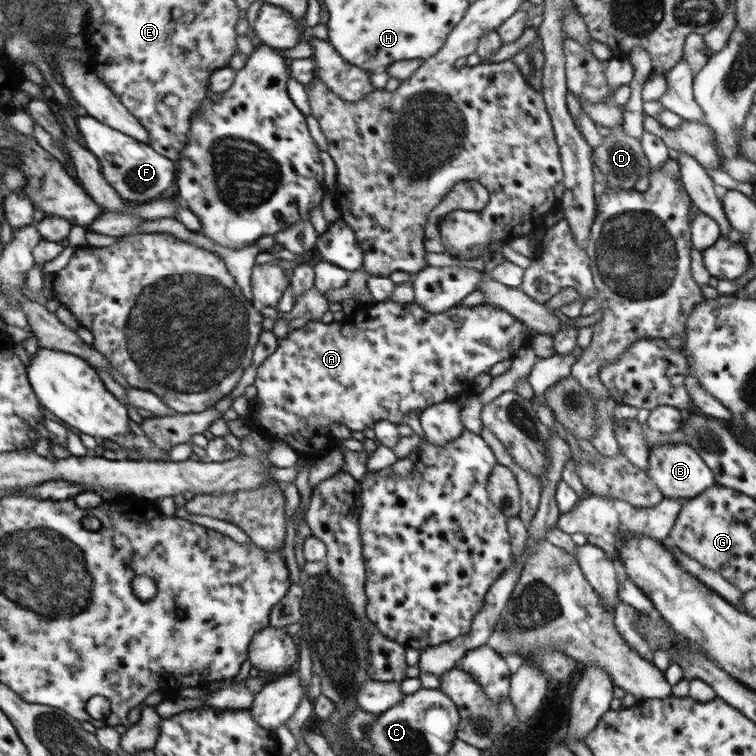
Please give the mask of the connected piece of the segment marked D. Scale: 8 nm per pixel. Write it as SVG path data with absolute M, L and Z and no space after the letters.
M623 124L610 128L612 133L602 138L600 146L593 147L593 161L606 173L606 183L616 189L634 189L640 177L648 180L651 174L650 162L642 150L640 140L626 134Z

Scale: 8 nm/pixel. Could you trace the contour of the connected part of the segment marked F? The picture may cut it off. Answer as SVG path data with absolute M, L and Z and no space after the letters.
M90 114L74 116L74 119L87 147L98 155L105 177L126 200L136 203L154 201L154 198L166 194L178 180L178 164L164 156L164 153L158 152L154 146L140 142L134 136L112 128L112 125L104 124L104 121Z

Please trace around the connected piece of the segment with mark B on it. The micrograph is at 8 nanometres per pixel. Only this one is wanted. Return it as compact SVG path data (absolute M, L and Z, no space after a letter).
M656 444L652 446L648 456L648 470L650 479L656 483L656 487L662 491L662 496L672 499L690 499L702 494L706 488L717 484L715 473L708 467L702 454L691 445L682 444Z

